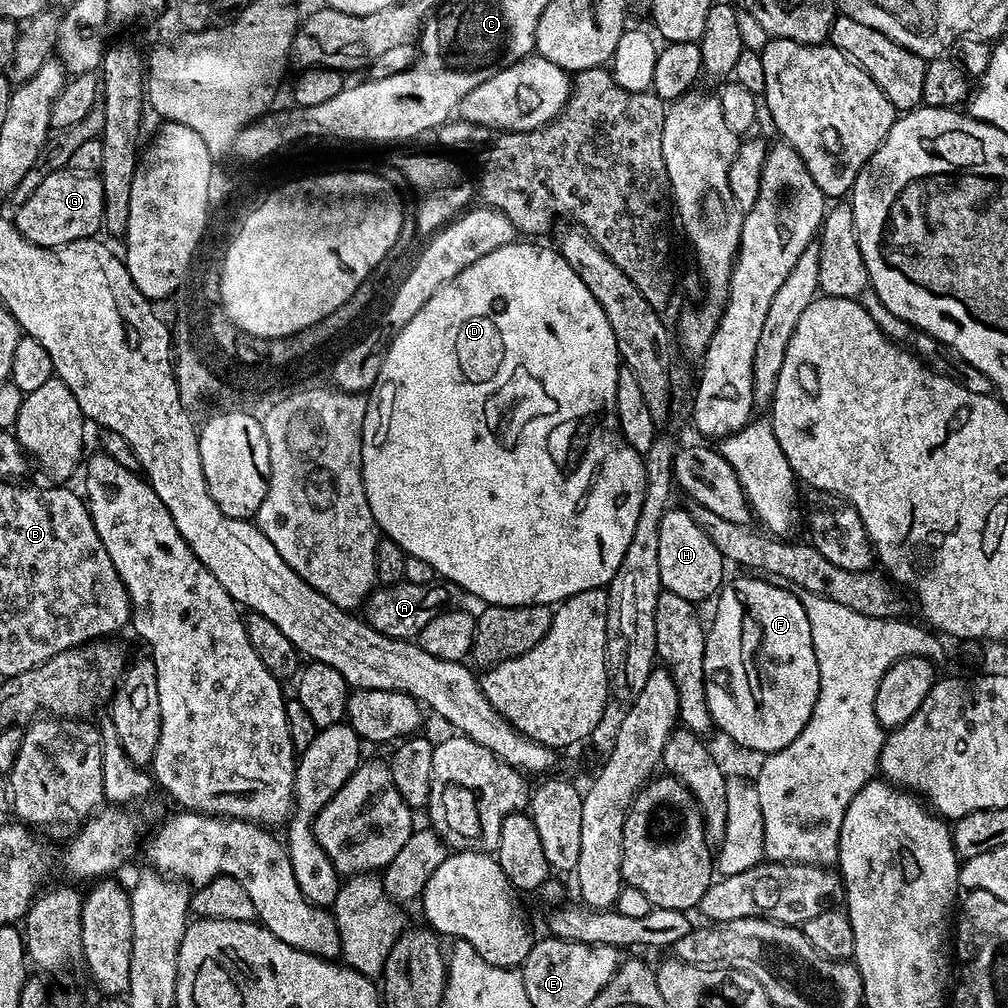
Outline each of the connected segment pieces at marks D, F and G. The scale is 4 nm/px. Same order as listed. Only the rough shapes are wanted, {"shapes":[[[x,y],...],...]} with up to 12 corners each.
{"shapes":[[[555,247],[478,258],[367,397],[376,527],[485,605],[611,585],[644,458]],[[752,574],[715,597],[713,725],[781,752],[818,698],[799,595]],[[43,175],[14,220],[48,224],[47,247],[97,235],[99,175]]]}

